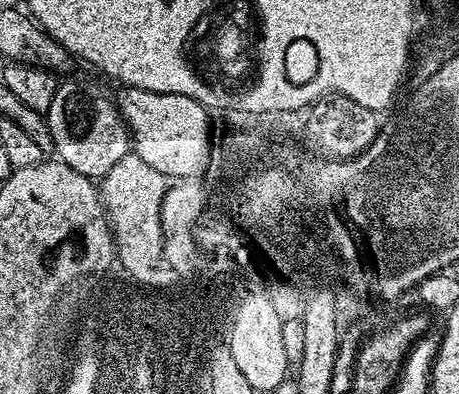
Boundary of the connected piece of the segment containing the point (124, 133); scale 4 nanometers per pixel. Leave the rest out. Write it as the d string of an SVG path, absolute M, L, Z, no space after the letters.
M69 79L58 82L55 101L51 101L51 109L47 112L51 125L51 137L55 137L55 155L60 162L71 165L75 173L83 173L88 179L100 181L104 175L111 173L119 161L131 151L131 132L122 119L114 96L101 83L92 83L89 79Z

